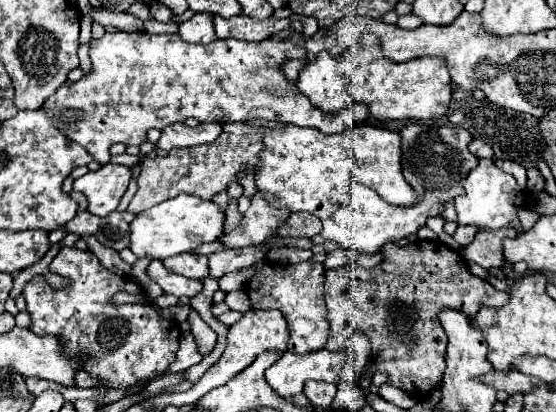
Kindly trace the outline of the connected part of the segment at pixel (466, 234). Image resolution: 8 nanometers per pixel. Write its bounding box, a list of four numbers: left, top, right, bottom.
[454,225,478,245]

